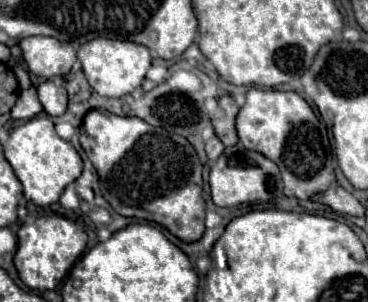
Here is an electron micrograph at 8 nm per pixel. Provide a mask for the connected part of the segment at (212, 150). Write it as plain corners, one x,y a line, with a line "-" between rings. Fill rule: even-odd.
216,136
206,142
206,154
208,154
208,158
210,158
212,162
222,154
222,150
224,150
224,144
222,144

